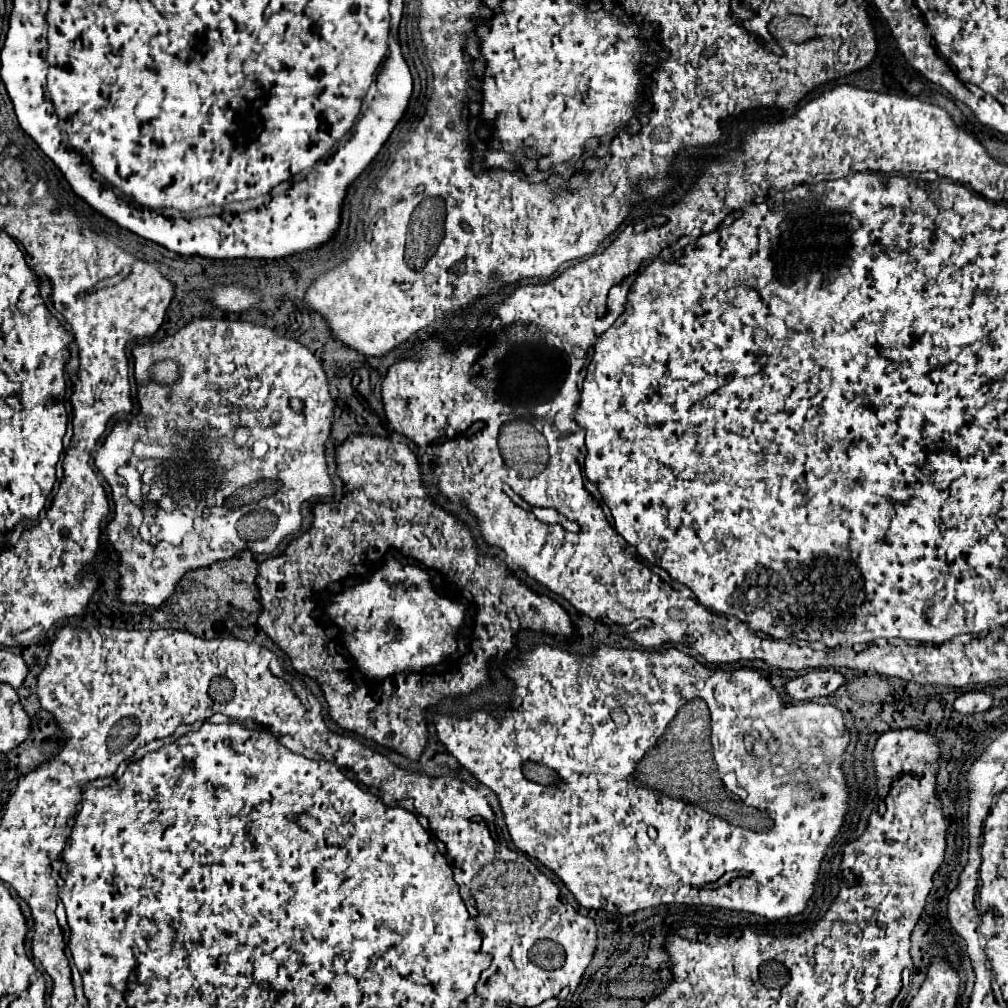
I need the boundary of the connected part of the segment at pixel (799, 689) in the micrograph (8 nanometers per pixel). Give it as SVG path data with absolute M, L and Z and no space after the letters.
M812 670L804 676L792 678L786 684L786 692L794 700L812 700L818 696L830 696L844 684L844 676L836 670Z

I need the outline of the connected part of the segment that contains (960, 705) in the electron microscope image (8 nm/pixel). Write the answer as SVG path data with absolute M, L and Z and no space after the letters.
M966 692L956 698L954 708L960 714L976 714L986 712L992 706L992 696L986 692Z

